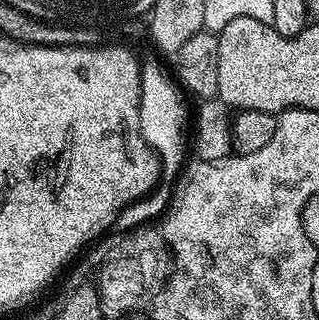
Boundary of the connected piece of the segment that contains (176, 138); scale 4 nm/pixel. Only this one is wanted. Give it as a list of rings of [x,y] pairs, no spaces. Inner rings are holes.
[[[143,58],[140,64],[140,97],[139,97],[139,129],[146,143],[156,153],[160,160],[161,180],[168,183],[175,182],[183,170],[188,155],[188,137],[184,131],[188,115],[180,95],[181,90],[166,75],[159,61],[152,58]]]

